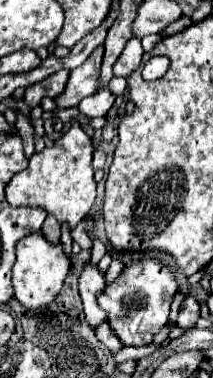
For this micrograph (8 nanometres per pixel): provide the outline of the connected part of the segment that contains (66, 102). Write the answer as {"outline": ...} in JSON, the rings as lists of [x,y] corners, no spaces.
{"outline":[[[100,46],[98,50],[94,50],[94,54],[90,54],[90,58],[82,66],[78,66],[70,72],[70,78],[68,78],[68,84],[66,84],[64,92],[56,98],[58,108],[78,106],[78,102],[82,98],[92,96],[100,90],[102,54],[104,54],[104,48]]]}

